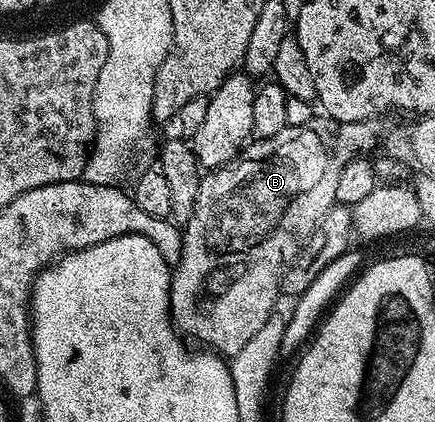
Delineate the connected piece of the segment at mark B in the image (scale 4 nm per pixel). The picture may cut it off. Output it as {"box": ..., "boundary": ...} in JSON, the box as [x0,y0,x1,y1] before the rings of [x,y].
{"box":[170,116,386,360],"boundary":[[[316,116],[308,124],[285,126],[280,132],[276,132],[276,136],[251,141],[237,158],[227,162],[224,166],[202,174],[200,192],[196,196],[192,216],[185,222],[182,230],[182,255],[170,275],[170,321],[187,339],[195,338],[196,341],[203,342],[206,345],[203,347],[209,348],[213,353],[232,360],[236,356],[236,352],[240,352],[240,348],[244,348],[244,344],[248,344],[248,340],[252,336],[256,336],[256,332],[260,332],[260,328],[264,328],[264,320],[268,320],[268,316],[275,313],[277,306],[274,305],[278,302],[278,286],[280,290],[284,282],[284,268],[298,257],[298,253],[310,239],[310,234],[316,228],[316,224],[335,206],[336,183],[340,181],[340,172],[344,172],[344,168],[353,158],[370,152],[366,150],[372,149],[381,140],[382,133],[386,130],[382,121],[381,117],[376,117],[359,122],[341,122],[335,118]]]}

